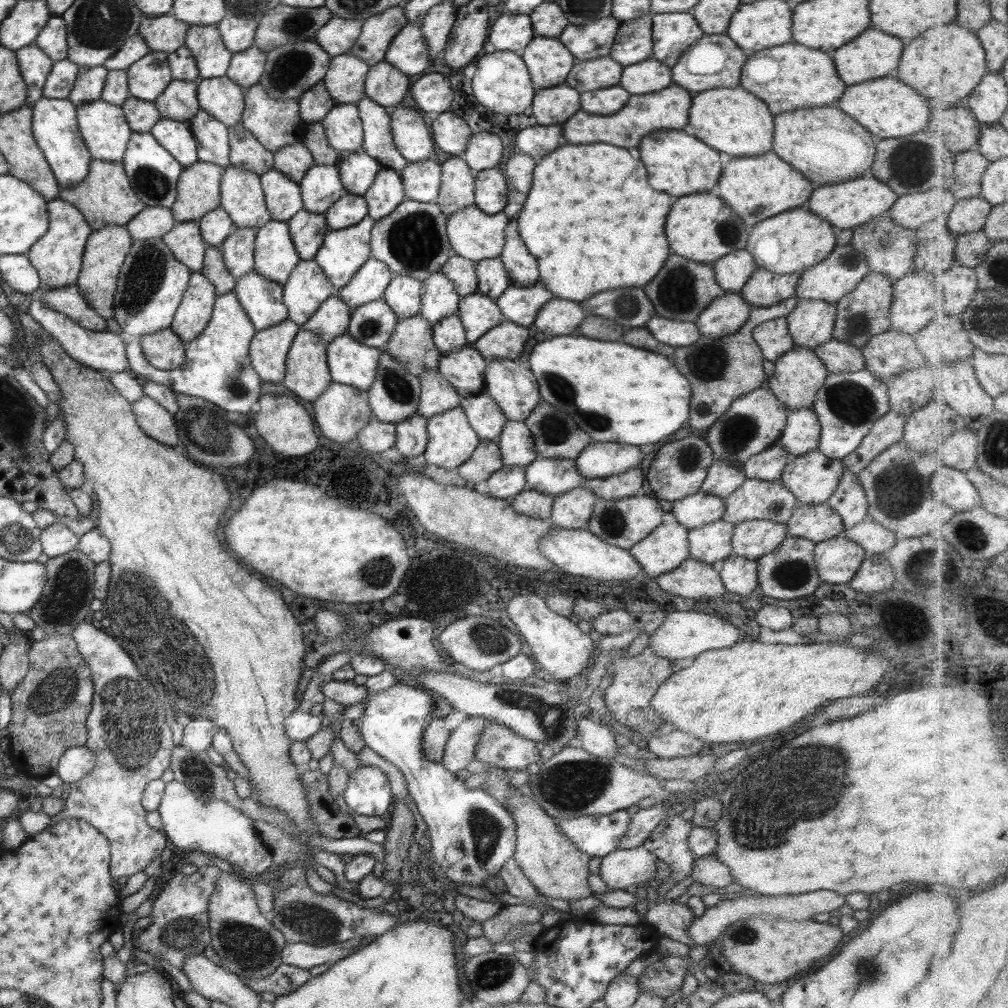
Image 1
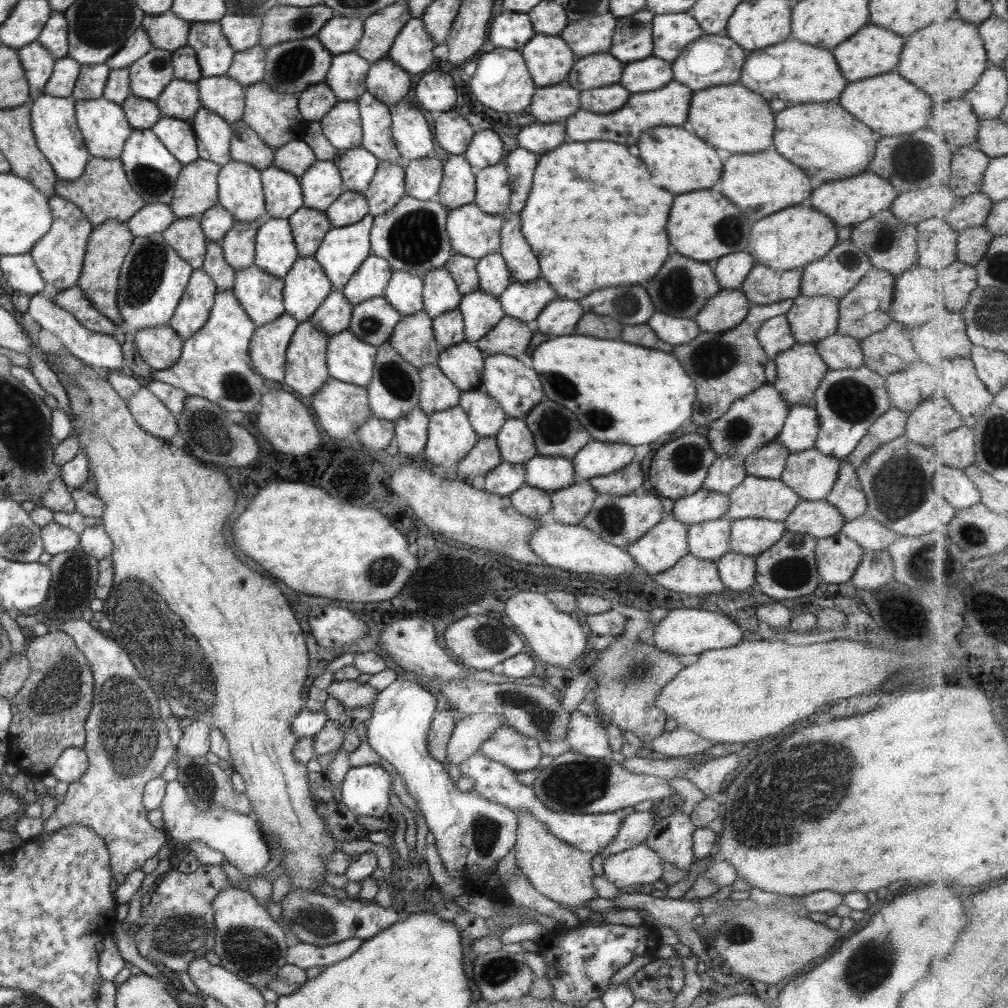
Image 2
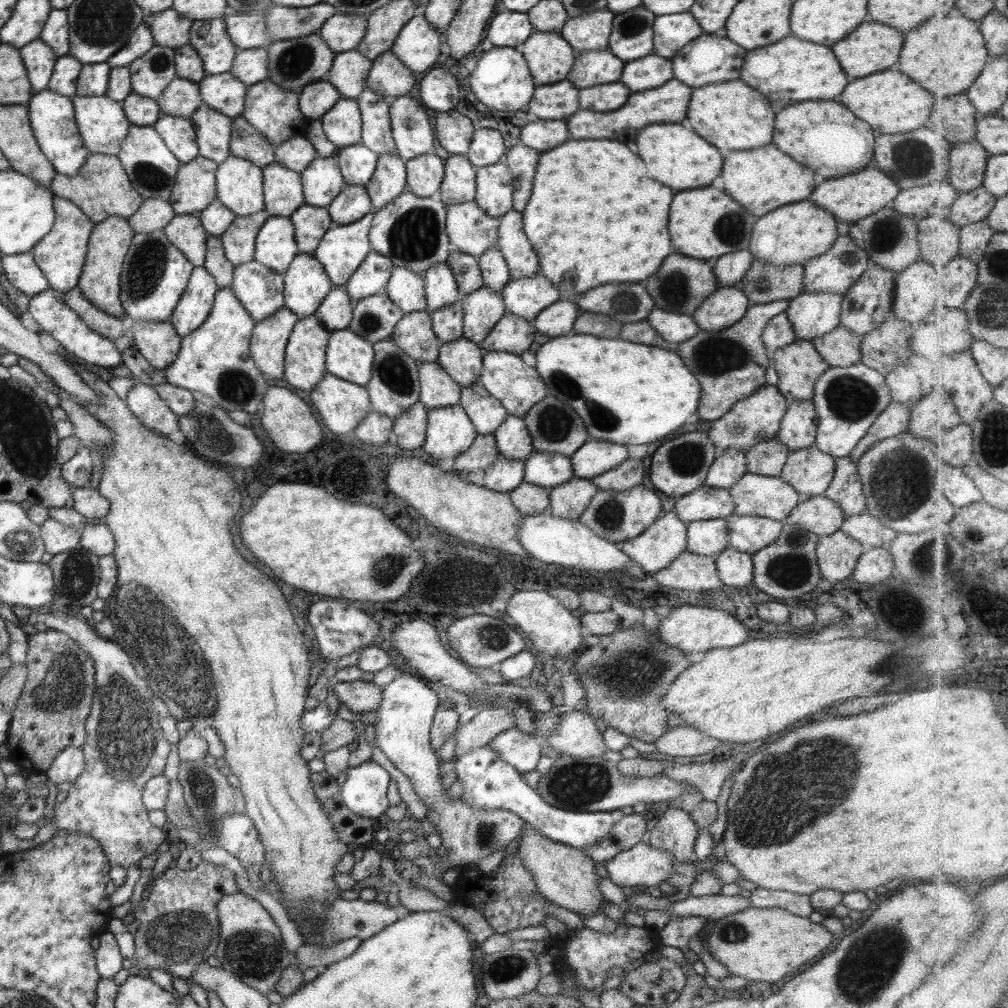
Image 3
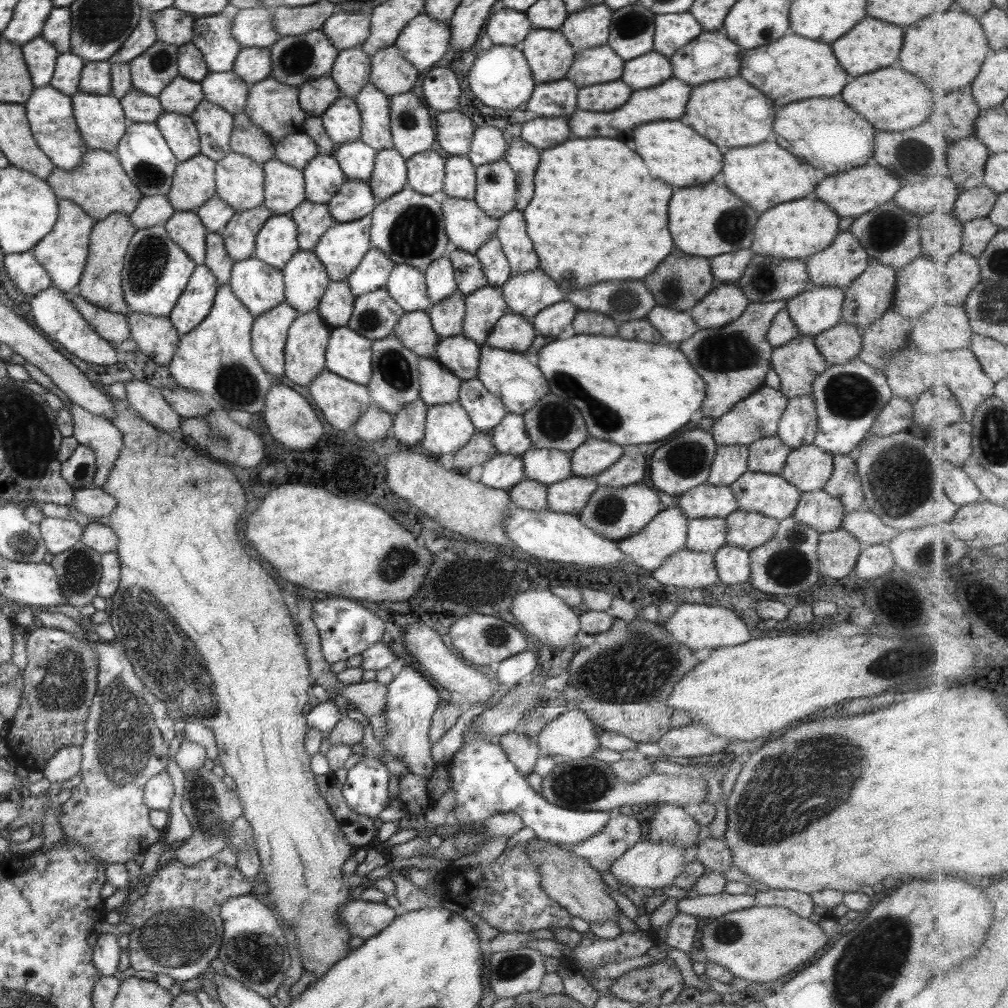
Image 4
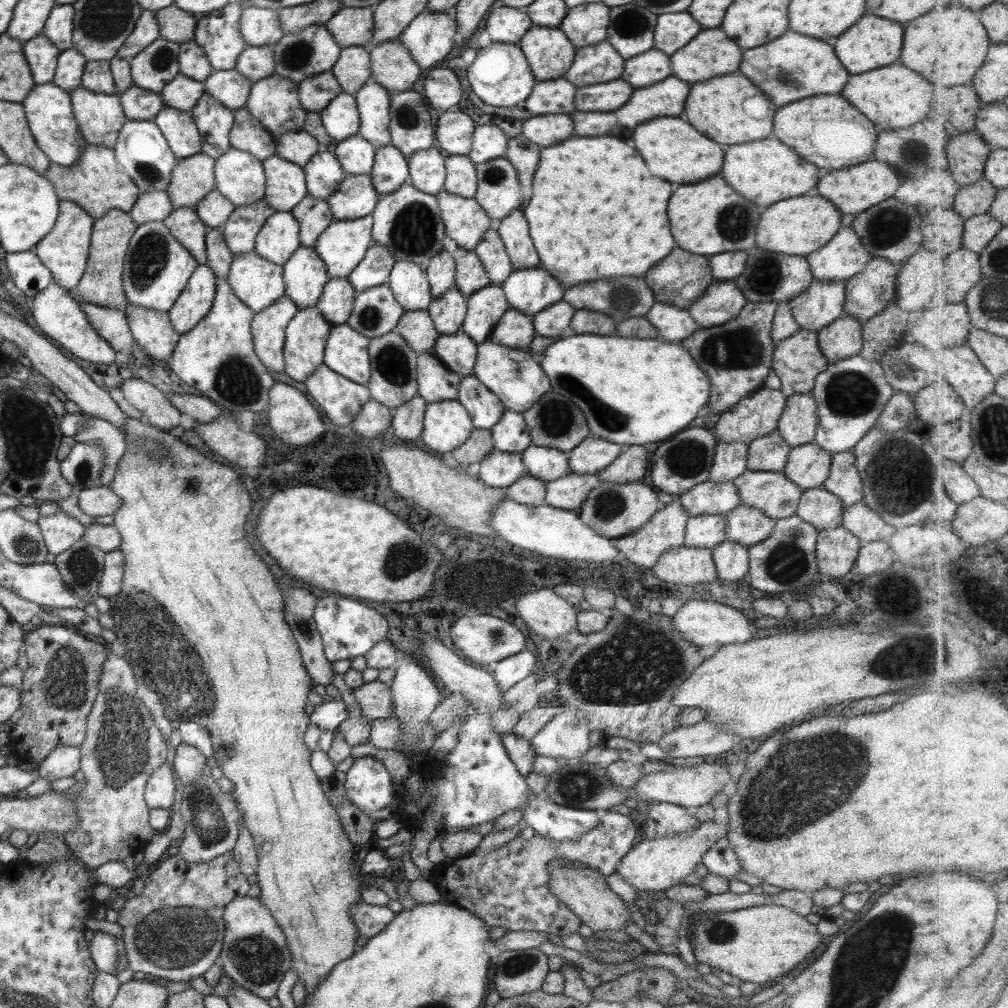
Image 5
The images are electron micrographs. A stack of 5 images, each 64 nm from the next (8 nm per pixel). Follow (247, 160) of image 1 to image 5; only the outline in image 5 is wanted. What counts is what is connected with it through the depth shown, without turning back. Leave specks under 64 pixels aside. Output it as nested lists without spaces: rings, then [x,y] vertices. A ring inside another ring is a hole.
[[[245,107],[234,111],[228,141],[230,147],[249,153],[259,161],[275,154],[275,138],[249,115]]]

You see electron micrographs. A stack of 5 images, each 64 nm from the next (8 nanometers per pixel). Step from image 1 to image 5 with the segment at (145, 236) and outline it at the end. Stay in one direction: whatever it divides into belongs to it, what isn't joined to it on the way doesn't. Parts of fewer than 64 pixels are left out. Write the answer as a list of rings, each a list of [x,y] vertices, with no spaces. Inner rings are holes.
[[[150,190],[139,194],[128,215],[136,226],[142,226],[145,222],[162,222],[173,209],[166,191]]]

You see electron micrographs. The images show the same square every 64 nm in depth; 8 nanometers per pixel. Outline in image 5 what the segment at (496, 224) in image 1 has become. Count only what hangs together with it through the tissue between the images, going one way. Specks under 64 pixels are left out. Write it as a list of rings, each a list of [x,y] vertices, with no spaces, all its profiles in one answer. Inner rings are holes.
[[[441,190],[436,194],[436,201],[444,234],[457,247],[472,251],[485,232],[496,226],[474,198],[463,198]]]

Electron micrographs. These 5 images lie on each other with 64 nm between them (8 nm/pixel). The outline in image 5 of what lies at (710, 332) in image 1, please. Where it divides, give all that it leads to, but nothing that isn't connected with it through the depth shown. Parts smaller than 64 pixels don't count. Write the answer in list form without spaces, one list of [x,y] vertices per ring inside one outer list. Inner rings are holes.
[[[713,280],[686,311],[699,328],[709,328],[731,320],[745,306],[746,301],[733,280]]]

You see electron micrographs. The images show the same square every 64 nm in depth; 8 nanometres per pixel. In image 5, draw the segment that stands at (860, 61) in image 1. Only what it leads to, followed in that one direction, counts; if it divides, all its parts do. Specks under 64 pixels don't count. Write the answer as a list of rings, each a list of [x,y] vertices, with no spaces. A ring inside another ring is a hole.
[[[864,15],[841,33],[834,44],[832,47],[835,48],[835,56],[848,74],[862,74],[898,61],[901,52],[901,26],[885,18]]]

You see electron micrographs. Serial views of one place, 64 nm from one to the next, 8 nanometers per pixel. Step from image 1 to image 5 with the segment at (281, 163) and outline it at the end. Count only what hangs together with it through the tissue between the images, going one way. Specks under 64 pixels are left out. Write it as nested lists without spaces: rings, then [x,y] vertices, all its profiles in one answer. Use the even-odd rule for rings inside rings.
[[[301,128],[298,131],[285,132],[275,138],[274,149],[277,156],[303,168],[305,163],[321,150],[321,147],[317,139]]]

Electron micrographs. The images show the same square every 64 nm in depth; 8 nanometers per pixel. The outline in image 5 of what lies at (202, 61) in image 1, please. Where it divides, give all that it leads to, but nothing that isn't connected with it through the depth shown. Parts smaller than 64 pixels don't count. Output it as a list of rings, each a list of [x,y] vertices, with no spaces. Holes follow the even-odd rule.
[[[239,3],[227,4],[220,10],[197,17],[192,40],[203,49],[205,59],[211,70],[231,70],[235,66],[238,54],[247,46],[239,36],[239,18],[242,6]]]

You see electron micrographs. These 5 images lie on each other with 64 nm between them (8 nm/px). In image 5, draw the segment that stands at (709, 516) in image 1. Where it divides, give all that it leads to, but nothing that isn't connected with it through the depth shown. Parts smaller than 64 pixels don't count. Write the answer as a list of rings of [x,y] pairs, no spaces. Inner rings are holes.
[[[707,479],[682,492],[678,498],[681,507],[691,517],[700,514],[724,516],[729,510],[740,506],[737,489],[732,481],[718,483]]]

